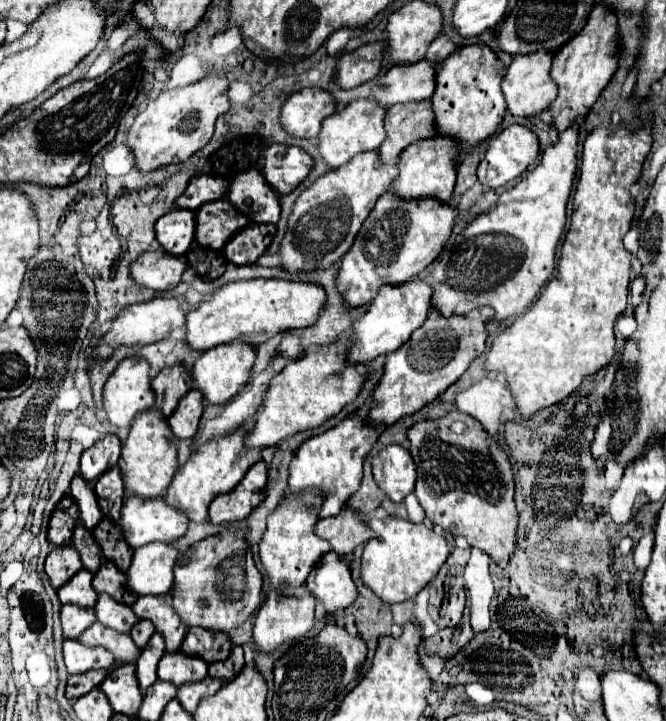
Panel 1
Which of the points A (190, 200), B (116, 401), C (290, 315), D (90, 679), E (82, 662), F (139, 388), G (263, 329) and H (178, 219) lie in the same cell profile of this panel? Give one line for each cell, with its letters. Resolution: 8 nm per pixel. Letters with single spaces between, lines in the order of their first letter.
A
B F
C G
D
E
H

